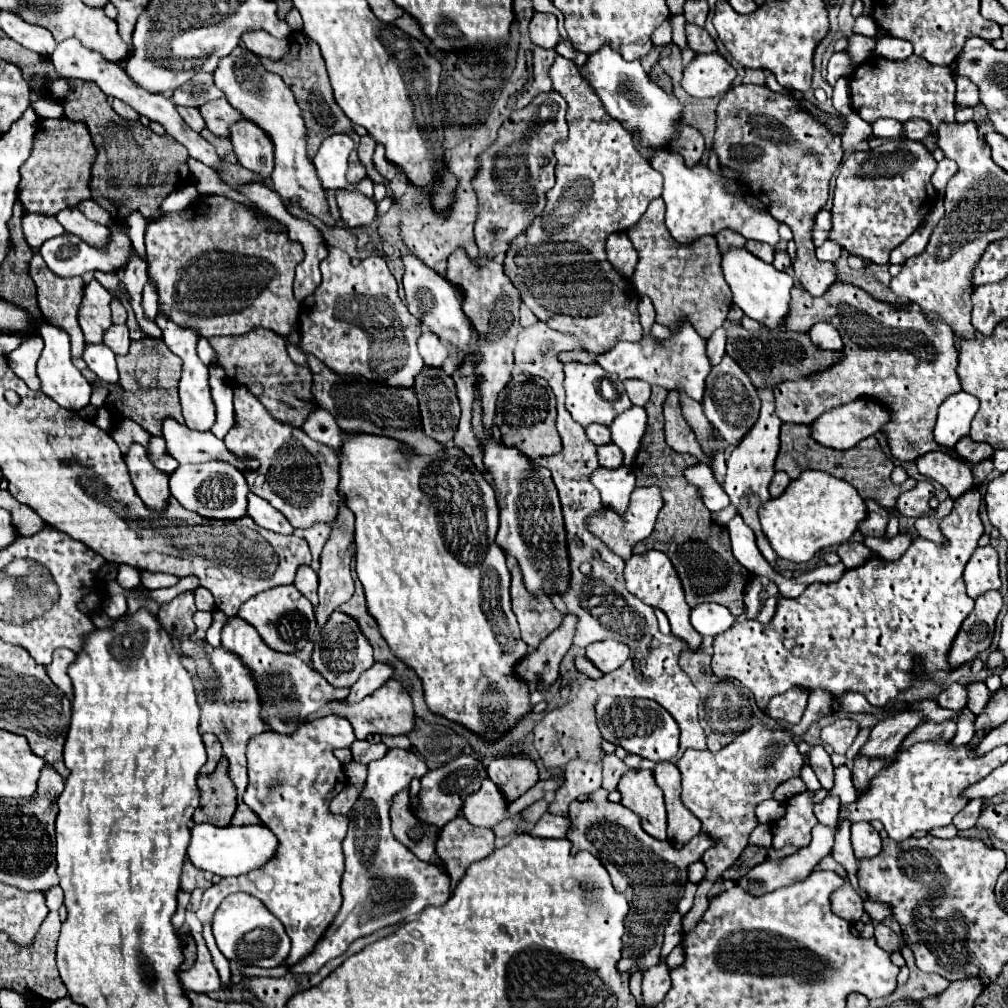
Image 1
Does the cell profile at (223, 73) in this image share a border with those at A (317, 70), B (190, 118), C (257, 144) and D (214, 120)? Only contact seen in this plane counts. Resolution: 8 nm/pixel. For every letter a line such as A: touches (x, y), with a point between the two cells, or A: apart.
A: touches (295, 101)
B: apart
C: touches (268, 138)
D: touches (233, 106)

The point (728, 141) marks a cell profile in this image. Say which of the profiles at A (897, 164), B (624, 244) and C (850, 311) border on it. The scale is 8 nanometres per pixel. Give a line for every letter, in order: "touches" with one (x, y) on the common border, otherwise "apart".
A: touches (841, 162)
B: apart
C: touches (821, 294)

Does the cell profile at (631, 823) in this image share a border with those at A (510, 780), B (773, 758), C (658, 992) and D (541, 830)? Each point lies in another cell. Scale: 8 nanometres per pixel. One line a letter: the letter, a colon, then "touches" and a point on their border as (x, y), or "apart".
A: apart
B: touches (711, 846)
C: touches (651, 966)
D: touches (568, 825)

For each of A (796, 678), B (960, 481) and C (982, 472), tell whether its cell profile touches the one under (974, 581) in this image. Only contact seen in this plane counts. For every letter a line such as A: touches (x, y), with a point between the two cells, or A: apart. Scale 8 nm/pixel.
A: touches (963, 578)
B: apart
C: apart

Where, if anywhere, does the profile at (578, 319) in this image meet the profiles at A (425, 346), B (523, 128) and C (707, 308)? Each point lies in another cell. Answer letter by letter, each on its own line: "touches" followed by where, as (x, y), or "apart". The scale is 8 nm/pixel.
A: apart
B: touches (554, 168)
C: touches (643, 212)

